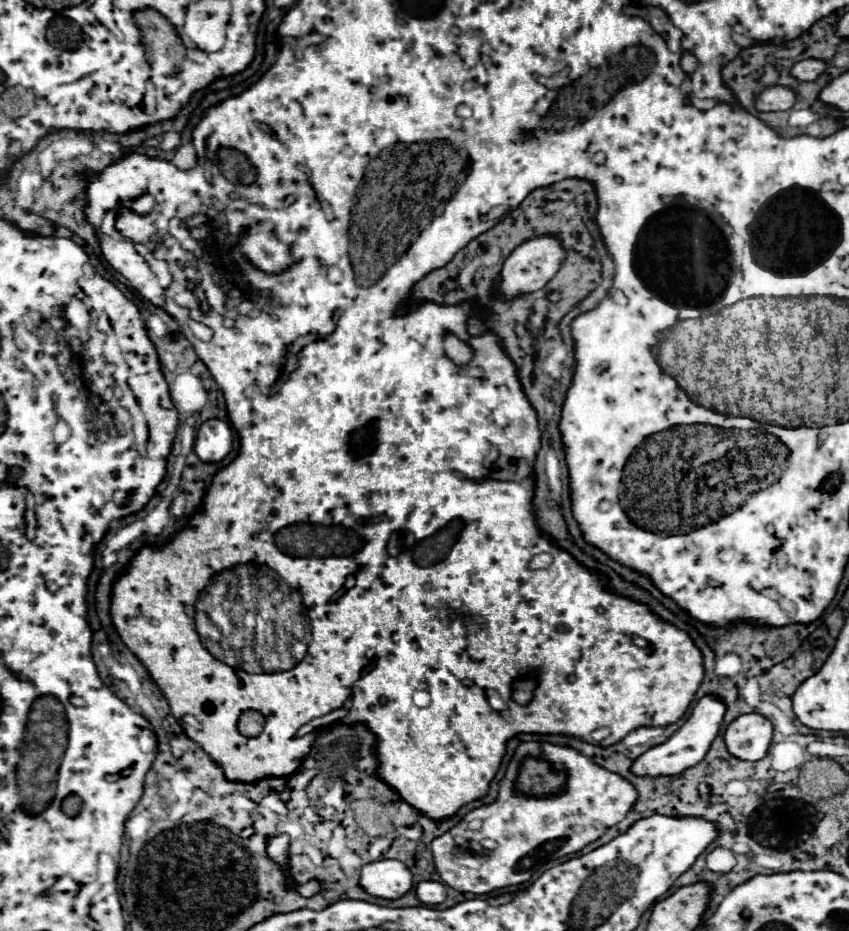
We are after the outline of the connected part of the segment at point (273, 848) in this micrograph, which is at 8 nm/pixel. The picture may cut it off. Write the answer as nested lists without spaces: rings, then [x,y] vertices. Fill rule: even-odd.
[[[281,835],[270,838],[267,842],[266,852],[268,857],[273,860],[289,877],[289,861],[285,860],[285,850],[289,849],[289,836]]]

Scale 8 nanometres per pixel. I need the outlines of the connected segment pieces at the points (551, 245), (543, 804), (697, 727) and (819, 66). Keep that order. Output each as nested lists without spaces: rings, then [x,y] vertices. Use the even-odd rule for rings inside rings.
[[[541,235],[541,237],[535,237],[535,239],[521,243],[507,257],[507,261],[503,265],[503,279],[499,283],[499,291],[511,299],[511,297],[517,297],[521,293],[531,293],[531,291],[543,289],[553,279],[553,275],[559,271],[565,255],[567,255],[567,251],[565,251],[561,239],[555,235]]]
[[[523,741],[515,749],[503,779],[499,797],[493,803],[469,811],[455,827],[431,841],[435,869],[443,883],[473,895],[489,894],[493,889],[519,885],[551,859],[561,859],[599,839],[605,829],[623,821],[637,801],[637,789],[621,775],[597,765],[573,747],[561,747],[543,741]],[[525,755],[545,757],[557,769],[567,771],[567,789],[559,797],[527,799],[515,795],[513,781]]]
[[[705,695],[697,701],[691,717],[683,723],[683,727],[673,733],[673,737],[669,741],[665,741],[663,745],[657,745],[653,749],[649,749],[647,753],[643,753],[631,767],[631,771],[635,775],[679,775],[685,769],[697,765],[709,751],[713,739],[717,737],[721,725],[723,725],[723,717],[725,717],[725,703],[717,697],[717,695]]]
[[[803,59],[797,61],[791,69],[791,73],[799,79],[799,81],[815,81],[823,71],[825,71],[825,61],[821,59]]]

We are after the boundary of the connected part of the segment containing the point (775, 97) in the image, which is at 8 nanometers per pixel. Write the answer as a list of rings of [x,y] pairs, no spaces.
[[[783,85],[767,87],[757,97],[759,111],[789,111],[795,103],[797,103],[797,93],[791,87],[783,87]]]

